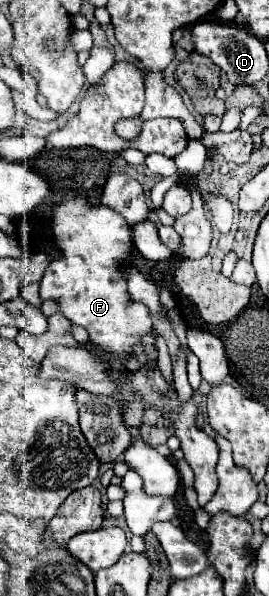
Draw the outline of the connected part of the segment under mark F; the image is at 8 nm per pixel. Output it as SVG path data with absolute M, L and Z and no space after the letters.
M64 199L52 213L56 245L62 251L60 261L52 261L40 281L42 299L56 299L60 311L90 333L90 341L110 353L114 379L126 367L126 359L140 349L140 337L152 333L148 307L130 299L122 265L132 251L132 229L108 207L90 207L86 199Z

